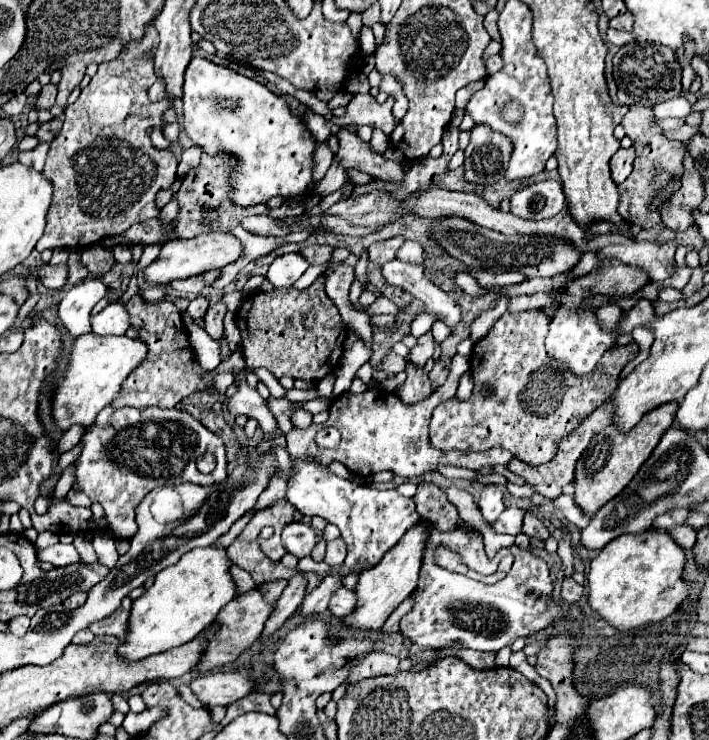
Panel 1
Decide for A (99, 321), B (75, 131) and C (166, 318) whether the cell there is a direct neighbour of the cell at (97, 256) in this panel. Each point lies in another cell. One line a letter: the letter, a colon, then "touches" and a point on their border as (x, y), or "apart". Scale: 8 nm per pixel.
A: apart
B: touches (90, 246)
C: apart

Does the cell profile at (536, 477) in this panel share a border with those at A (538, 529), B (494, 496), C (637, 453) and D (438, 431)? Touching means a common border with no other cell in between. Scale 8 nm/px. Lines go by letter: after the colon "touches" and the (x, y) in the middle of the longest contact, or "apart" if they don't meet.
A: apart
B: apart
C: touches (585, 448)
D: touches (554, 446)

